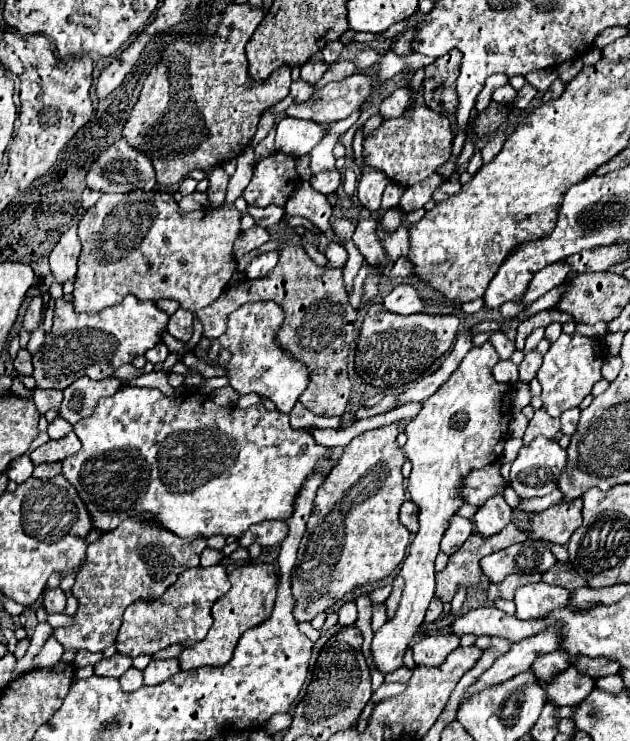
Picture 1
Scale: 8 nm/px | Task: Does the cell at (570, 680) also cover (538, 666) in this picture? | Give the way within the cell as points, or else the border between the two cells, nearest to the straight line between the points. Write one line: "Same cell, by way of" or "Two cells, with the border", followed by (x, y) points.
Two cells, with the border (541, 682), (545, 682), (546, 684), (552, 683), (561, 673), (564, 673), (569, 667), (572, 667), (573, 665)

